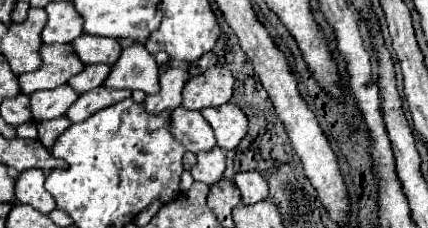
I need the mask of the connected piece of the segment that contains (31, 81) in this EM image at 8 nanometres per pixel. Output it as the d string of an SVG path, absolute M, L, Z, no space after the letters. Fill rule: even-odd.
M44 43L40 47L40 57L42 57L40 69L18 75L20 89L26 95L32 95L34 91L42 91L42 89L60 87L72 75L76 75L84 69L84 63L78 59L78 55L74 53L74 49L70 45L62 45L62 43L46 45Z

